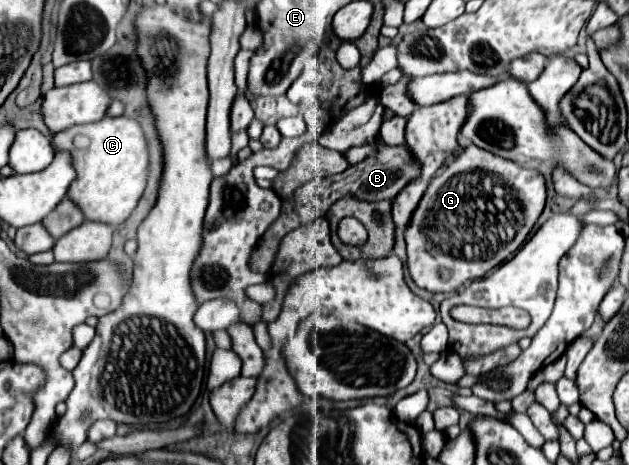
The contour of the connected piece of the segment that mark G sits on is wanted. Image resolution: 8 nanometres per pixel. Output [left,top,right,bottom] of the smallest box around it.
[404,144,546,294]

